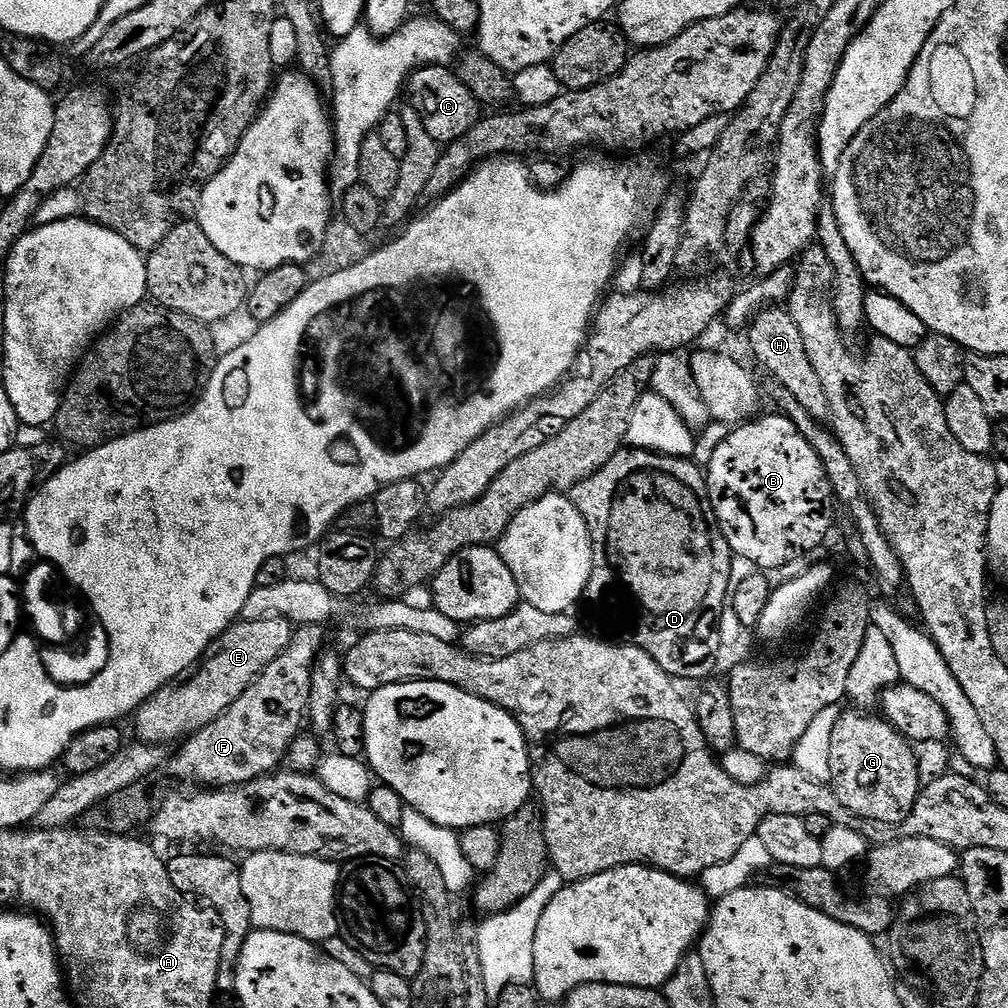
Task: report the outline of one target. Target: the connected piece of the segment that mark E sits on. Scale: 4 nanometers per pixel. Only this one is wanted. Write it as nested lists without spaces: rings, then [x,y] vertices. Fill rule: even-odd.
[[[269,616],[260,621],[241,619],[227,628],[207,648],[191,675],[162,686],[136,709],[135,739],[141,744],[168,746],[171,740],[179,741],[210,726],[210,722],[228,712],[230,706],[234,706],[234,702],[238,702],[244,691],[260,677],[262,670],[266,670],[266,666],[270,666],[270,662],[274,662],[286,646],[290,646],[293,631],[293,623],[280,616]]]

